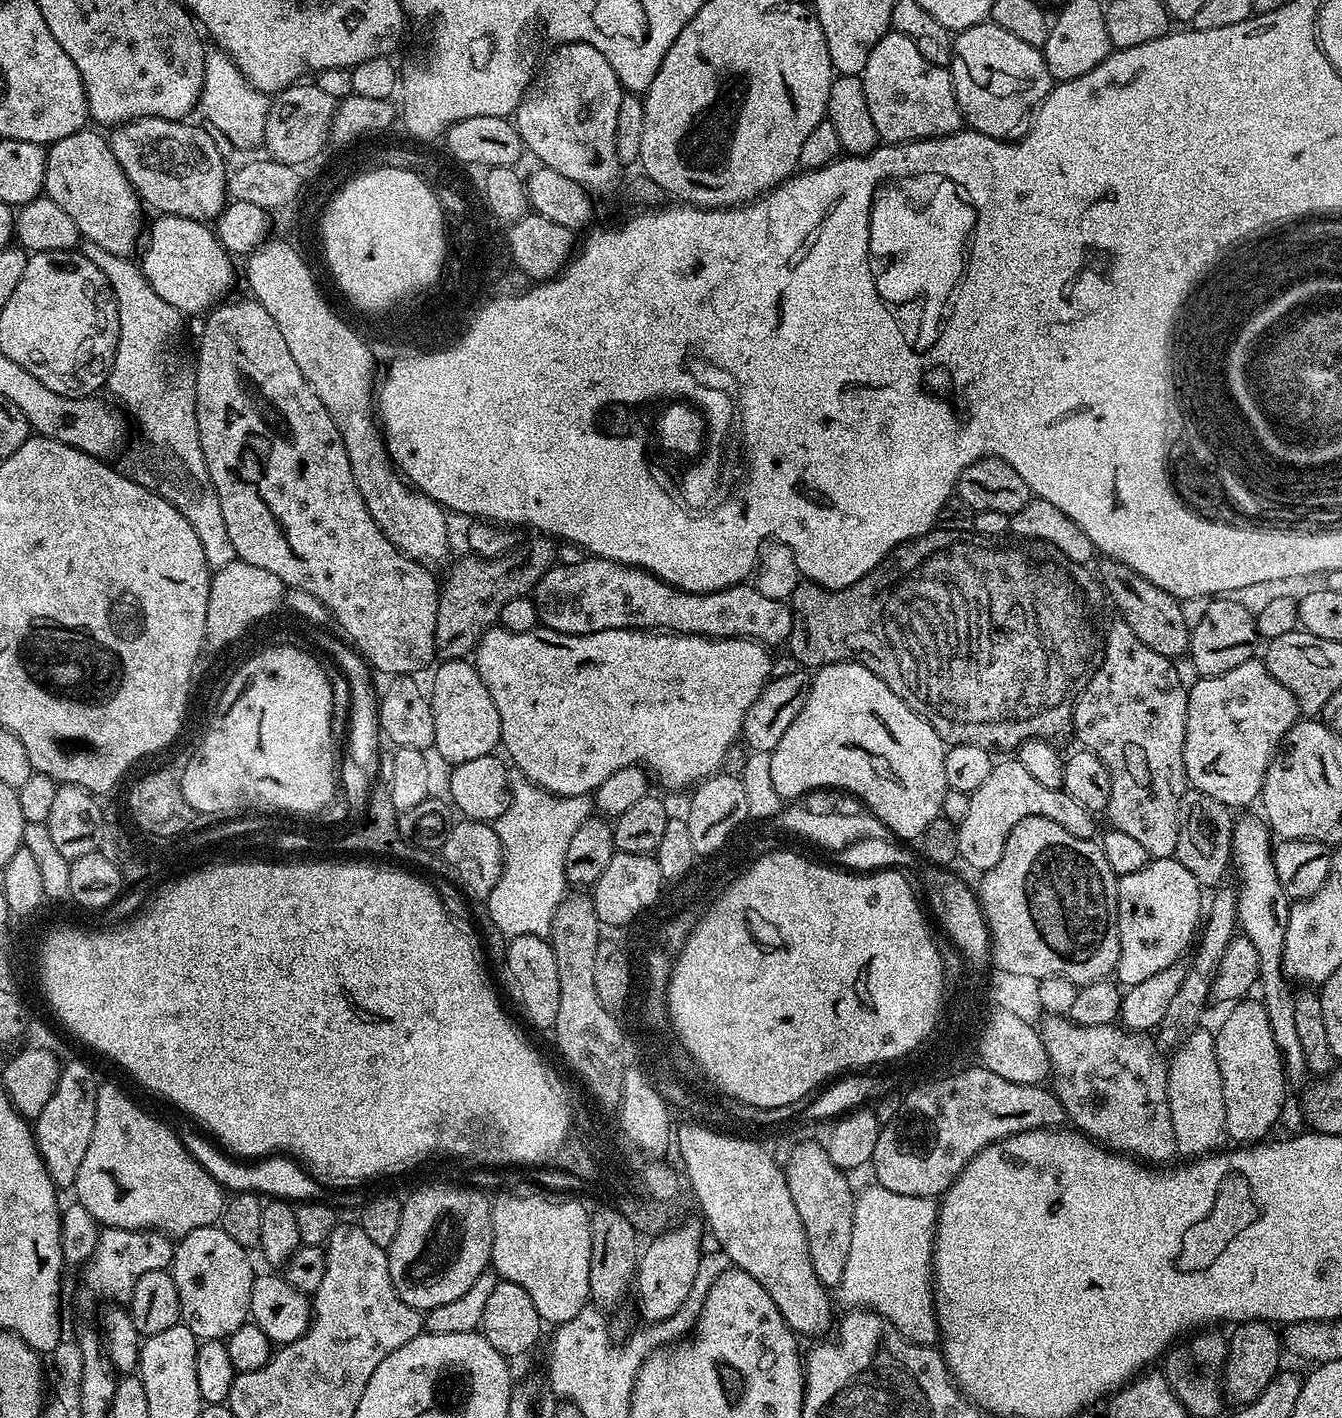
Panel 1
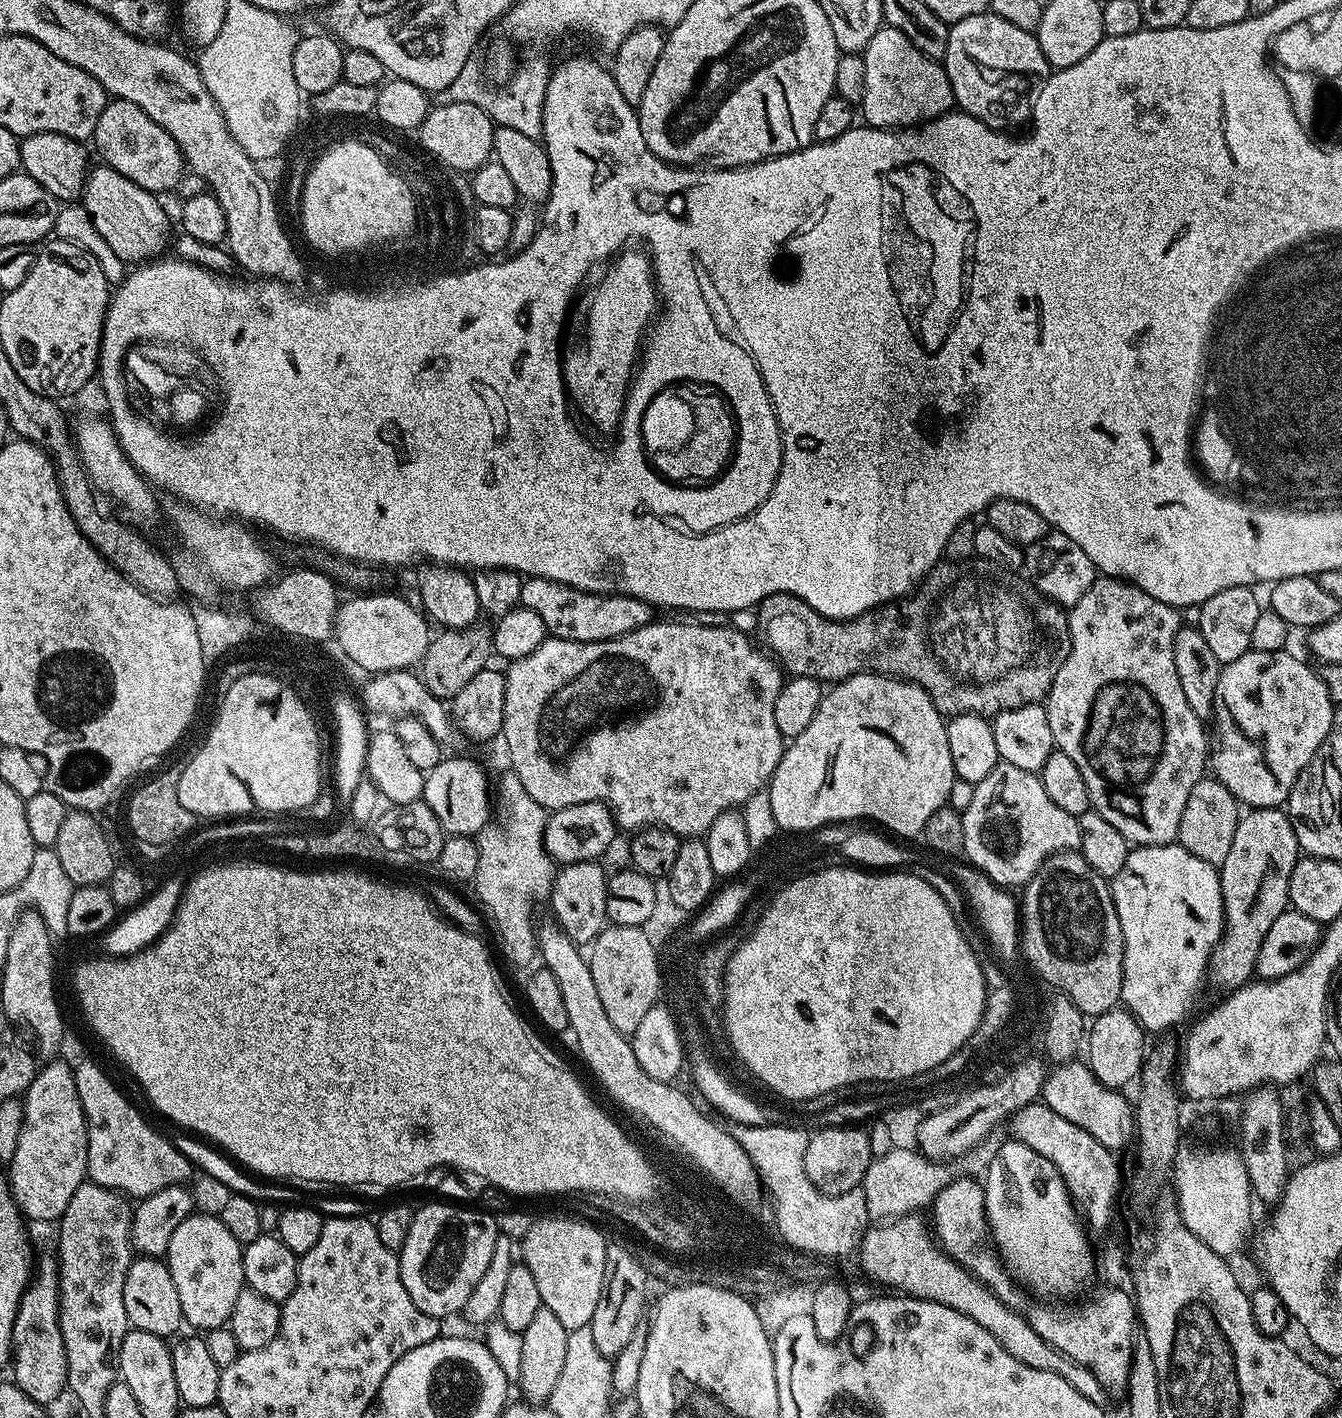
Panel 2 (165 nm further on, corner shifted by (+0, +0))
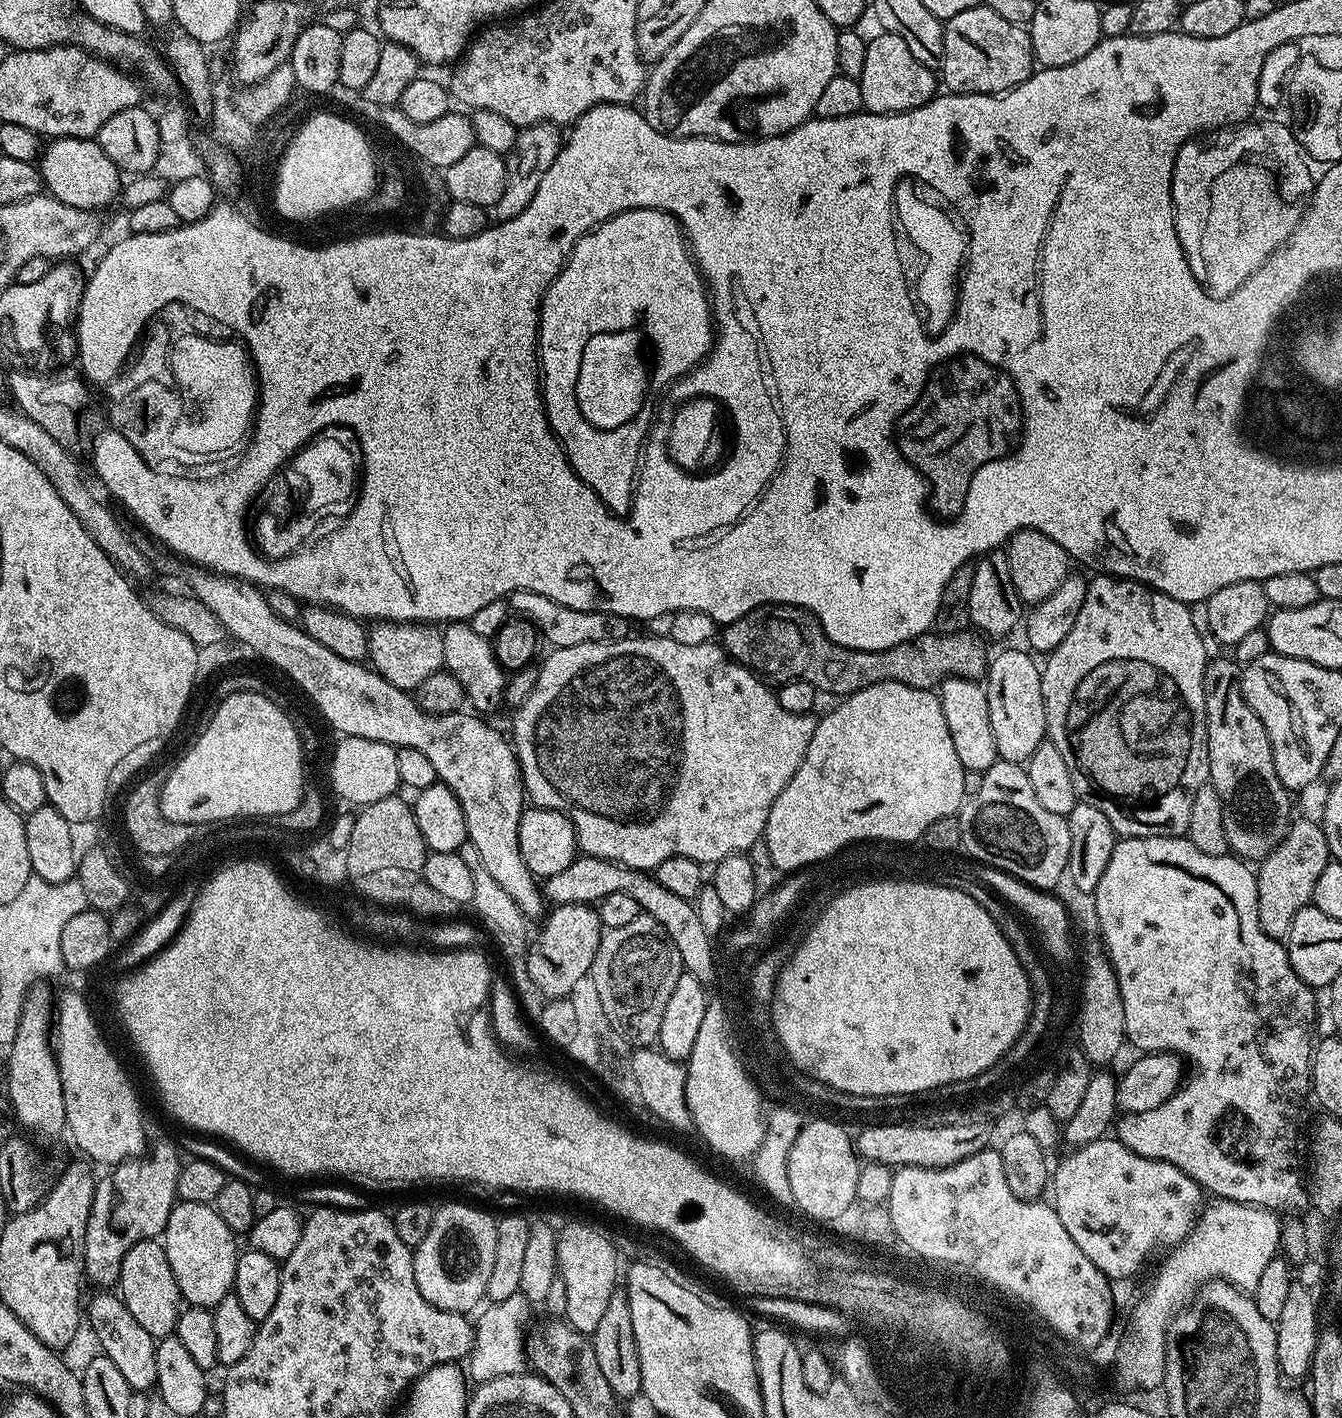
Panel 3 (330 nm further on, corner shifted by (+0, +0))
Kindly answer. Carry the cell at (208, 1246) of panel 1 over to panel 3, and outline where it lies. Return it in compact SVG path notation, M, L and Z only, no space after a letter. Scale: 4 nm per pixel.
M180 1200L172 1207L162 1233L162 1243L185 1305L211 1310L232 1291L238 1255L236 1240L230 1226L218 1218L212 1204Z

